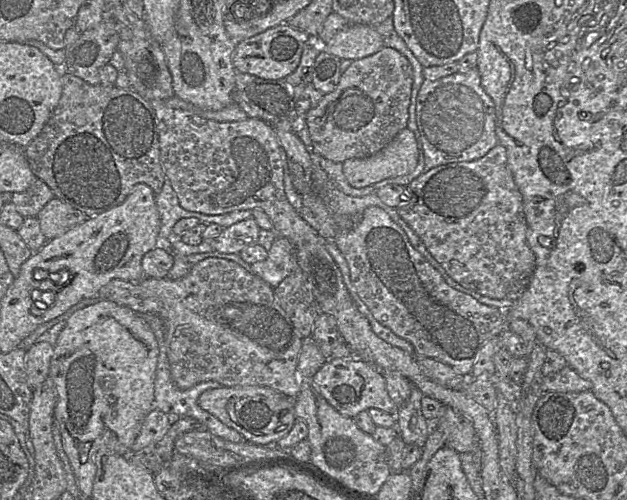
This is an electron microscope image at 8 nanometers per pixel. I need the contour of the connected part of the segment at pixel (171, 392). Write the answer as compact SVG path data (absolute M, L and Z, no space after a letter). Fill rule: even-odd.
M136 312L136 313L151 328L159 348L158 361L157 361L157 367L155 372L155 390L154 390L153 409L154 408L159 409L160 411L175 418L181 418L181 417L195 418L200 422L202 422L207 427L207 430L209 430L214 435L221 437L224 440L233 443L240 443L245 441L243 436L240 433L225 425L223 422L221 422L217 417L215 417L211 413L200 408L198 404L198 398L205 390L219 388L221 385L216 381L206 381L206 382L199 383L187 390L179 389L174 383L171 376L170 364L167 356L165 328L162 319L158 315L141 313L141 312Z

